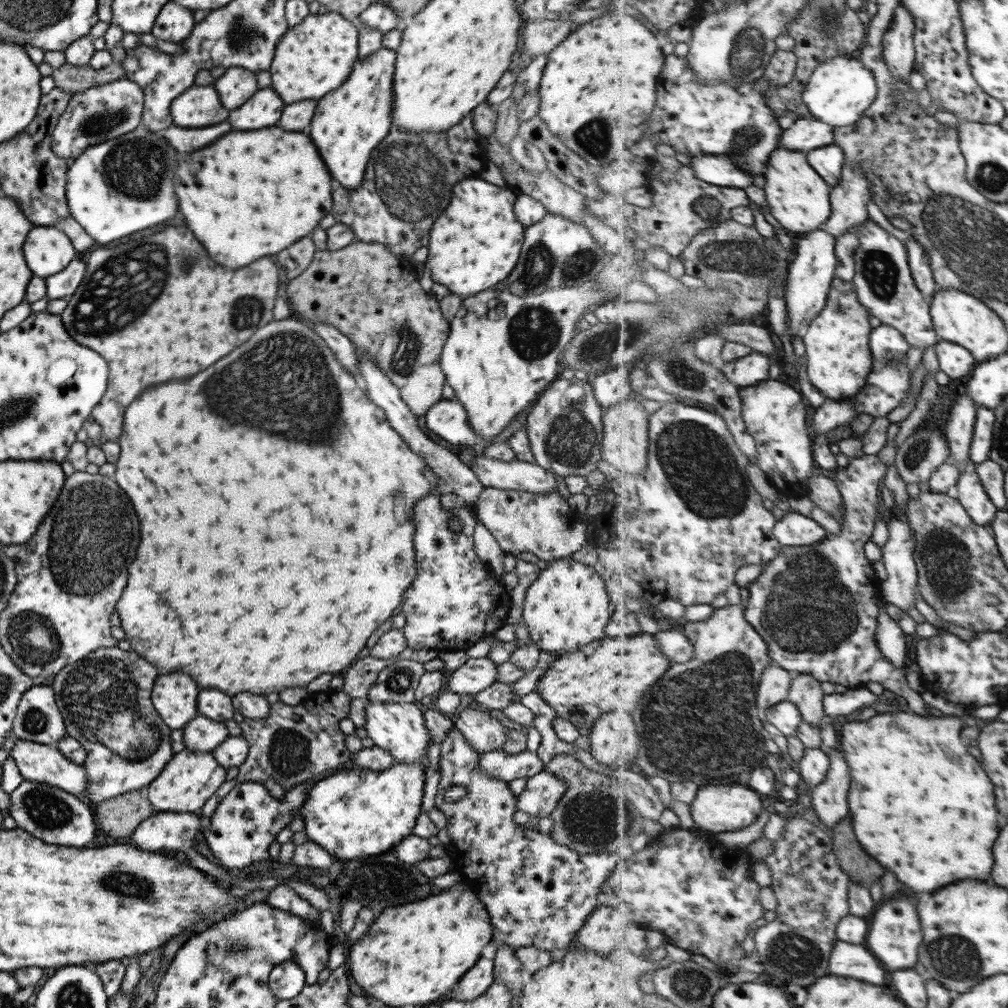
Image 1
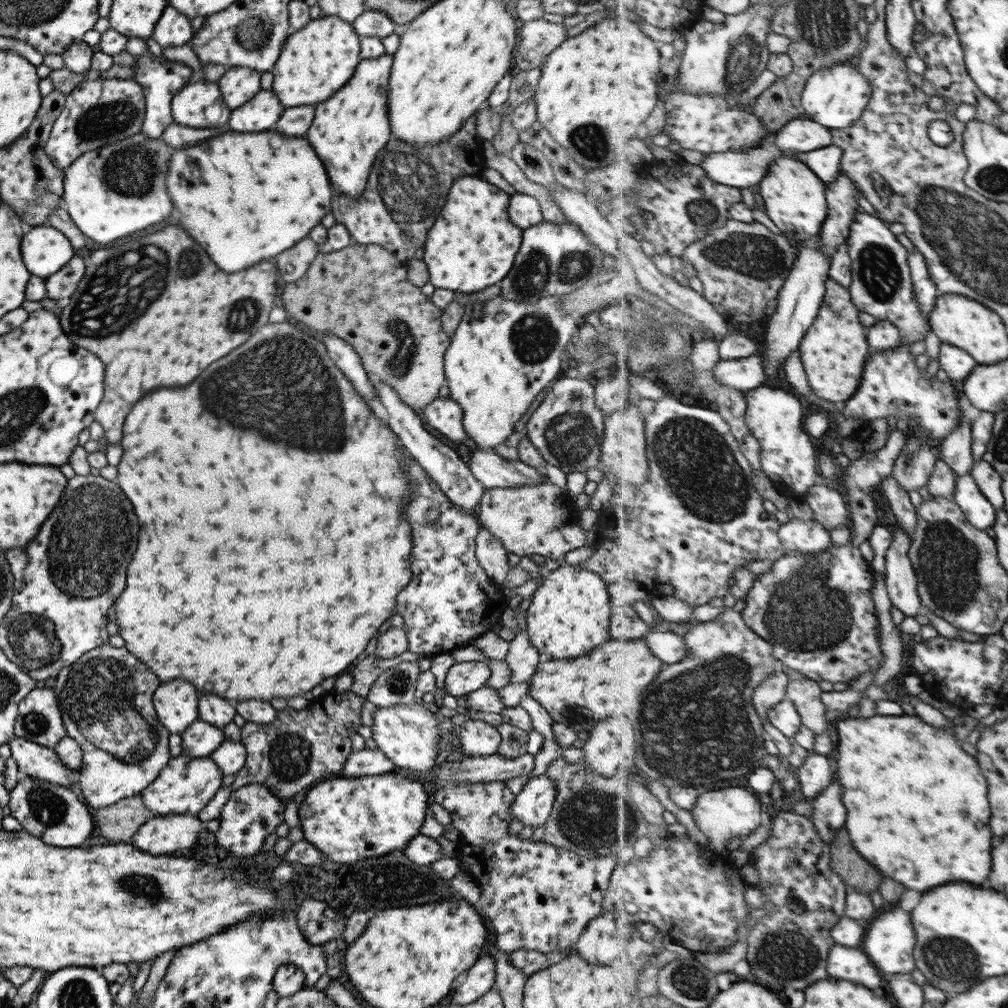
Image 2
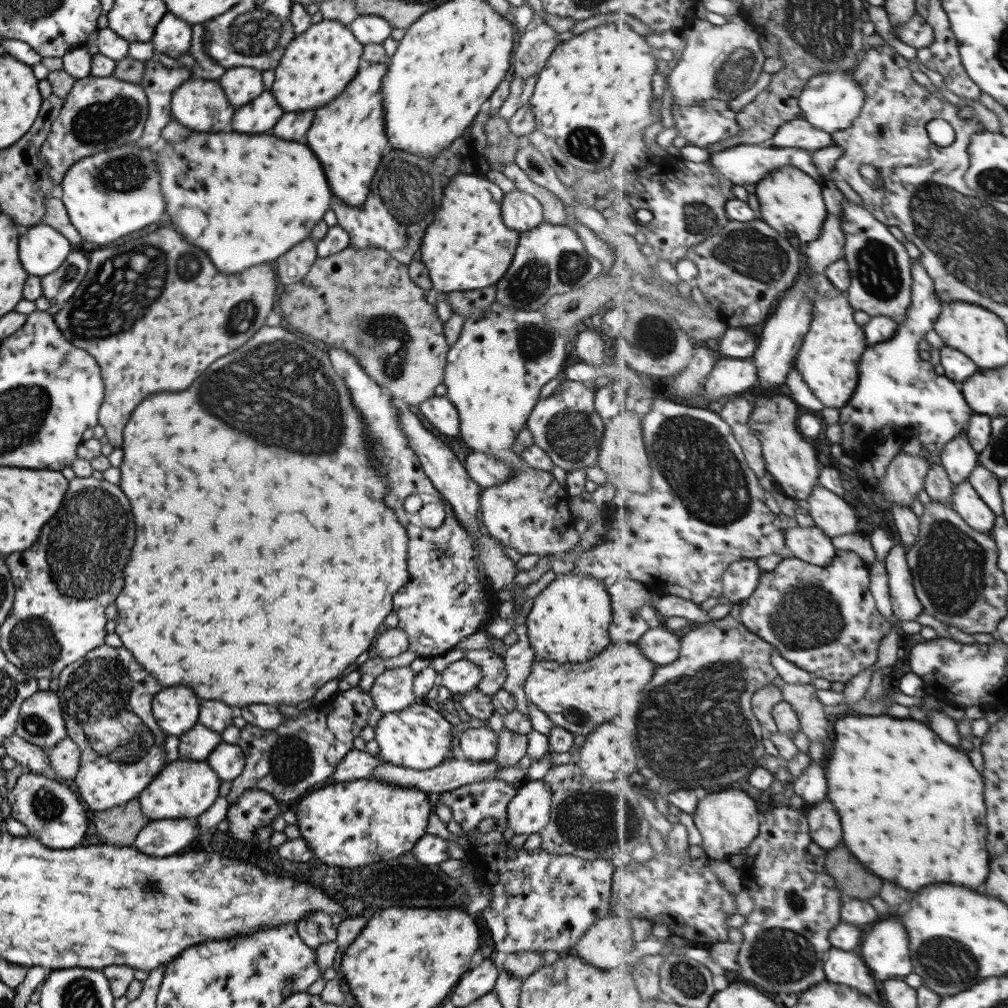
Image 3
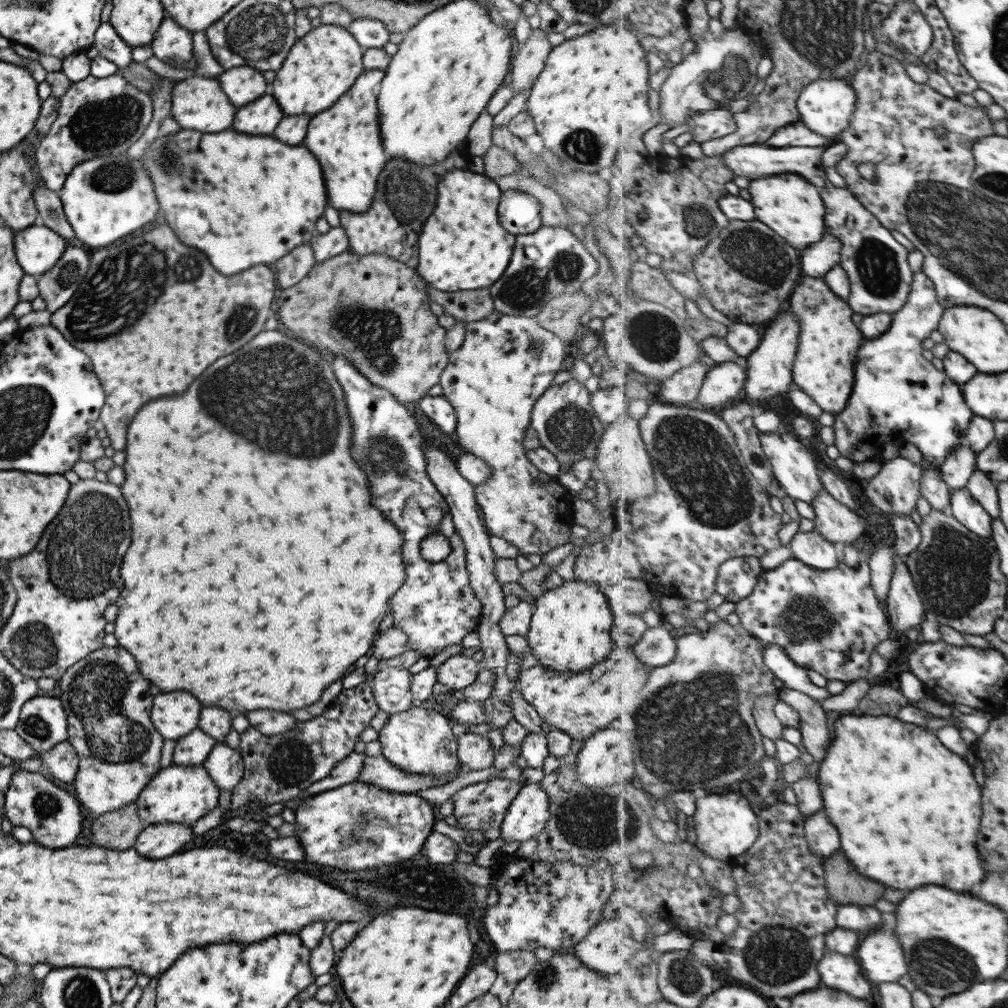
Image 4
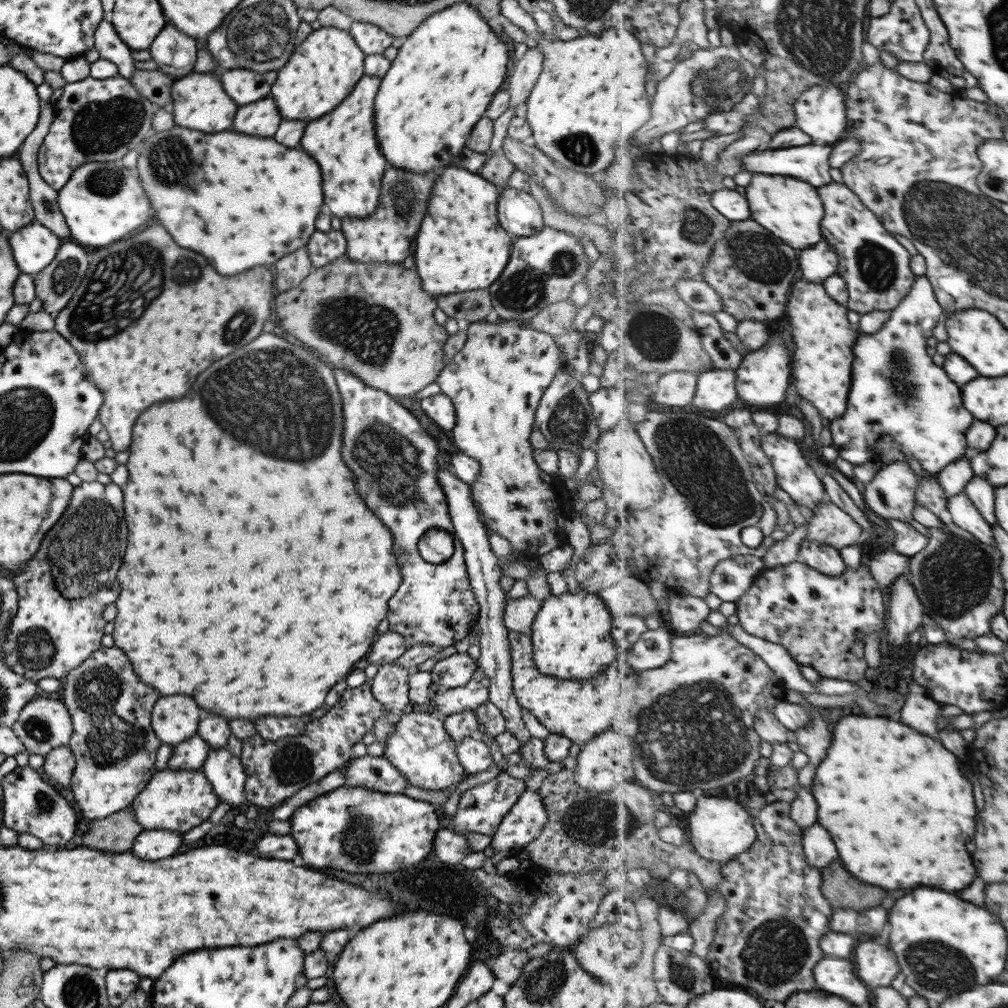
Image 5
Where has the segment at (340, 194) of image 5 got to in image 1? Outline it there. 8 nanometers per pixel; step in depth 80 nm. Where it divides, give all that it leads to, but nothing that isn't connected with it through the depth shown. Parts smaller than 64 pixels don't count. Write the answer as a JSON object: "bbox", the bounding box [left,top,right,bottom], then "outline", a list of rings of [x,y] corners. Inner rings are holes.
{"bbox":[309,47,396,188],"outline":[[[379,47],[367,56],[357,57],[341,88],[329,92],[317,102],[309,126],[309,138],[323,158],[329,174],[343,188],[357,188],[363,178],[371,150],[385,138],[391,114],[392,74],[396,52]]]}

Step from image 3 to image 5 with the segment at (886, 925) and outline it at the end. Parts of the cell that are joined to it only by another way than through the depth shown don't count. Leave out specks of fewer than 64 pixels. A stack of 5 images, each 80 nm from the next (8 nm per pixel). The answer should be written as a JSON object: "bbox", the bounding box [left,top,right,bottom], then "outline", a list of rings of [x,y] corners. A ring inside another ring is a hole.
{"bbox":[851,938,901,987],"outline":[[[867,938],[865,942],[860,940],[861,946],[857,948],[851,958],[856,963],[856,969],[861,980],[870,987],[888,987],[901,972],[901,966],[897,962],[897,956],[889,944],[881,944],[873,938]]]}

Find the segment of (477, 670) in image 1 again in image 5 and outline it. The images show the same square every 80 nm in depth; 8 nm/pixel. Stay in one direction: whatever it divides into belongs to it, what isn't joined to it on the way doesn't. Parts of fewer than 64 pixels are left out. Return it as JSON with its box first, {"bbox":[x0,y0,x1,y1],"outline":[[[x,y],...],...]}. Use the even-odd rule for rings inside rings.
{"bbox":[428,652,476,689],"outline":[[[456,652],[439,659],[428,674],[432,684],[440,689],[449,689],[467,684],[476,669],[476,661],[466,652]]]}

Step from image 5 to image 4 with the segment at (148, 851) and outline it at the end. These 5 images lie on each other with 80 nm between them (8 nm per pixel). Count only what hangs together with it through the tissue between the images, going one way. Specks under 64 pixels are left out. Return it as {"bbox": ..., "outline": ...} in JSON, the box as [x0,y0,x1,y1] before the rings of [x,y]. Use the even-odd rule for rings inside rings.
{"bbox":[133,823,191,858],"outline":[[[179,823],[145,825],[136,836],[133,848],[141,856],[165,858],[181,852],[185,842],[191,842],[191,827]]]}

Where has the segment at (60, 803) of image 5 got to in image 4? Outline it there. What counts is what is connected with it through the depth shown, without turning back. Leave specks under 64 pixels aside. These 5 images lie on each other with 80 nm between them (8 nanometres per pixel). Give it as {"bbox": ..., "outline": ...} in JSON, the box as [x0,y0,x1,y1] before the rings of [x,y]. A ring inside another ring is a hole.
{"bbox":[4,768,82,848],"outline":[[[17,768],[11,775],[4,792],[4,816],[11,826],[24,826],[31,832],[34,842],[45,848],[63,848],[75,842],[81,832],[82,812],[76,798],[59,789],[38,771]]]}

